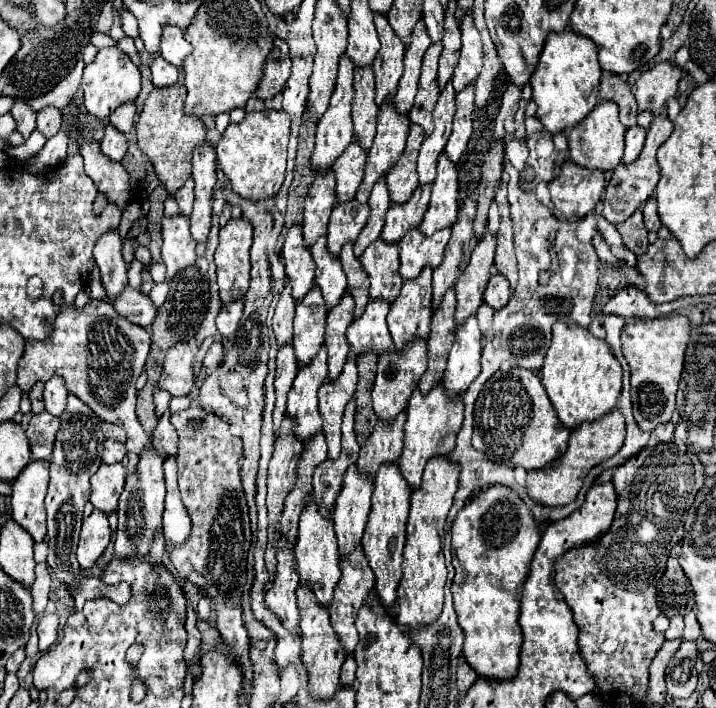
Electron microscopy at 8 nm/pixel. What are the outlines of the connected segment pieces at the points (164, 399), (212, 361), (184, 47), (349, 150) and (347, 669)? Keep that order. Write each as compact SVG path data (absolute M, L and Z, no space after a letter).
M159 388L155 390L155 414L157 416L161 416L167 410L169 400L171 400L171 396L167 392L159 392Z
M215 340L211 344L211 348L207 350L207 356L203 358L203 366L205 368L217 368L221 364L221 360L223 360L223 354L225 354L225 348L223 348L221 340Z
M167 24L161 34L161 52L159 54L173 66L181 68L181 64L189 56L189 52L191 52L191 44L183 38L183 30L179 26Z
M353 140L345 148L345 152L333 162L333 172L337 178L337 200L339 202L355 198L355 192L363 180L365 158L367 158L365 148L357 140Z
M349 654L347 658L345 658L345 664L343 664L343 668L341 668L341 684L345 686L345 684L353 684L355 682L355 658L353 658L353 654Z

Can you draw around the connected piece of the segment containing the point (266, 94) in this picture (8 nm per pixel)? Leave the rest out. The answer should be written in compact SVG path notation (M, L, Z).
M275 38L275 46L265 62L265 72L263 72L261 84L257 88L257 96L261 100L267 100L267 98L273 98L275 94L279 94L285 86L285 80L289 80L289 74L291 74L289 48L281 38Z

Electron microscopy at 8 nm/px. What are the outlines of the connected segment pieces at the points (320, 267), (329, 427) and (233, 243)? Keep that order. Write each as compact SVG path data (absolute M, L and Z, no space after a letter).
M321 236L313 246L311 246L313 260L317 264L317 274L315 274L315 284L321 288L323 300L327 308L333 308L337 304L347 288L347 276L343 272L343 264L337 256L333 256L327 248L327 236Z
M349 356L343 372L335 380L327 378L325 384L319 388L319 412L323 418L323 432L329 446L329 458L337 458L341 452L343 410L349 398L353 398L355 386L357 386L357 360L355 356Z
M229 220L219 230L219 246L215 250L217 284L221 304L241 300L249 288L249 248L253 226L245 220Z

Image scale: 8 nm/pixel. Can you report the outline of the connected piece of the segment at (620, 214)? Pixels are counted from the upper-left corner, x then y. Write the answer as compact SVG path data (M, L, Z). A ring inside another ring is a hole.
M657 114L651 122L651 128L647 132L647 138L645 138L645 146L639 154L639 158L635 160L633 166L625 168L625 166L617 166L613 170L613 178L609 180L609 184L605 186L605 198L601 202L603 210L603 218L607 218L611 224L619 224L623 222L625 218L629 218L635 208L639 208L649 196L653 196L653 190L659 182L659 164L657 164L657 148L669 138L669 134L673 132L673 122L667 118L667 114Z

